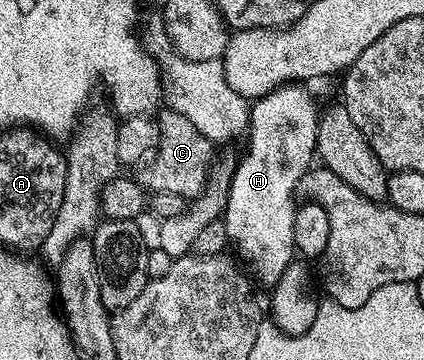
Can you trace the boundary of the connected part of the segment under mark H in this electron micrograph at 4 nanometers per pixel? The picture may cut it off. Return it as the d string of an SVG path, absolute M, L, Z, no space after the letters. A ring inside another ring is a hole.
M288 83L253 101L248 125L250 141L242 160L240 156L234 165L234 177L230 179L230 192L226 196L224 223L227 241L259 285L277 284L296 256L296 203L292 198L299 178L310 171L315 159L320 119L313 98L302 88L305 87L301 83Z

